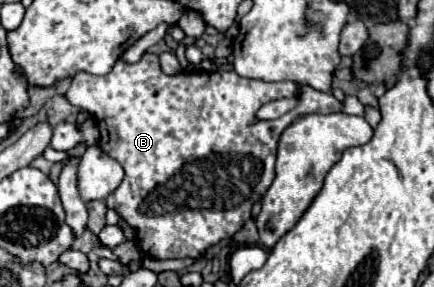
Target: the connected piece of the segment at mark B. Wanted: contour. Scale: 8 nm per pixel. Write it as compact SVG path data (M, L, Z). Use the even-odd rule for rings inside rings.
M145 52L141 56L141 60L137 64L127 64L123 60L119 60L113 70L105 76L93 76L93 74L87 74L87 72L77 72L73 76L73 82L65 94L65 98L69 100L69 104L73 106L81 106L83 110L91 112L91 116L95 118L97 122L97 128L101 132L101 138L99 138L99 146L111 156L115 158L123 170L125 170L125 178L123 182L119 184L119 188L107 196L107 206L109 208L115 208L117 214L129 224L135 228L135 234L137 234L137 244L139 248L151 256L151 258L159 258L159 260L165 260L165 258L199 258L209 246L217 244L219 240L223 238L231 238L249 218L251 218L251 208L255 202L259 202L265 192L269 190L269 186L273 184L275 180L275 158L277 158L277 142L279 142L279 136L281 132L293 122L297 120L299 116L305 116L305 114L331 114L331 112L341 112L341 104L339 100L329 94L329 92L319 92L319 90L313 90L311 86L297 86L297 82L261 82L261 80L249 80L249 78L241 78L237 76L235 70L217 70L217 72L195 72L195 74L187 74L187 72L181 72L177 76L167 76L163 74L163 70L159 68L159 56L151 54L151 52ZM291 96L297 96L297 106L293 110L289 110L287 114L283 114L281 118L269 122L269 124L257 124L255 120L255 112L261 104L269 102L269 100L277 100L277 98L291 98Z

